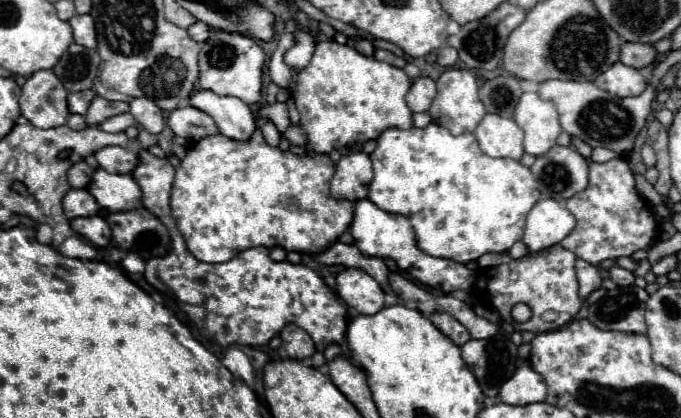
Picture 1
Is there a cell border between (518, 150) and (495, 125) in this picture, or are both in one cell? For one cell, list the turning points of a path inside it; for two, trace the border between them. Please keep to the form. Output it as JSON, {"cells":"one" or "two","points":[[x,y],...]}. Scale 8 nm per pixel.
{"cells":"one","points":[[499,144]]}

